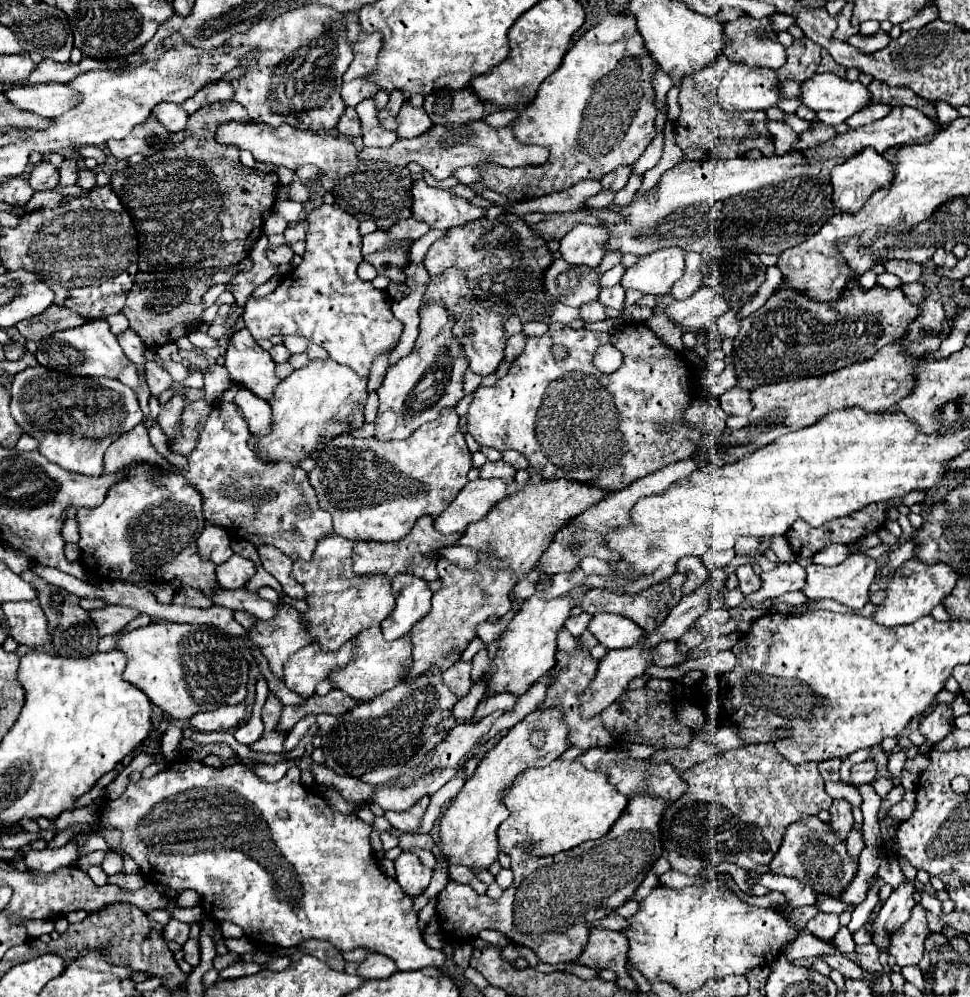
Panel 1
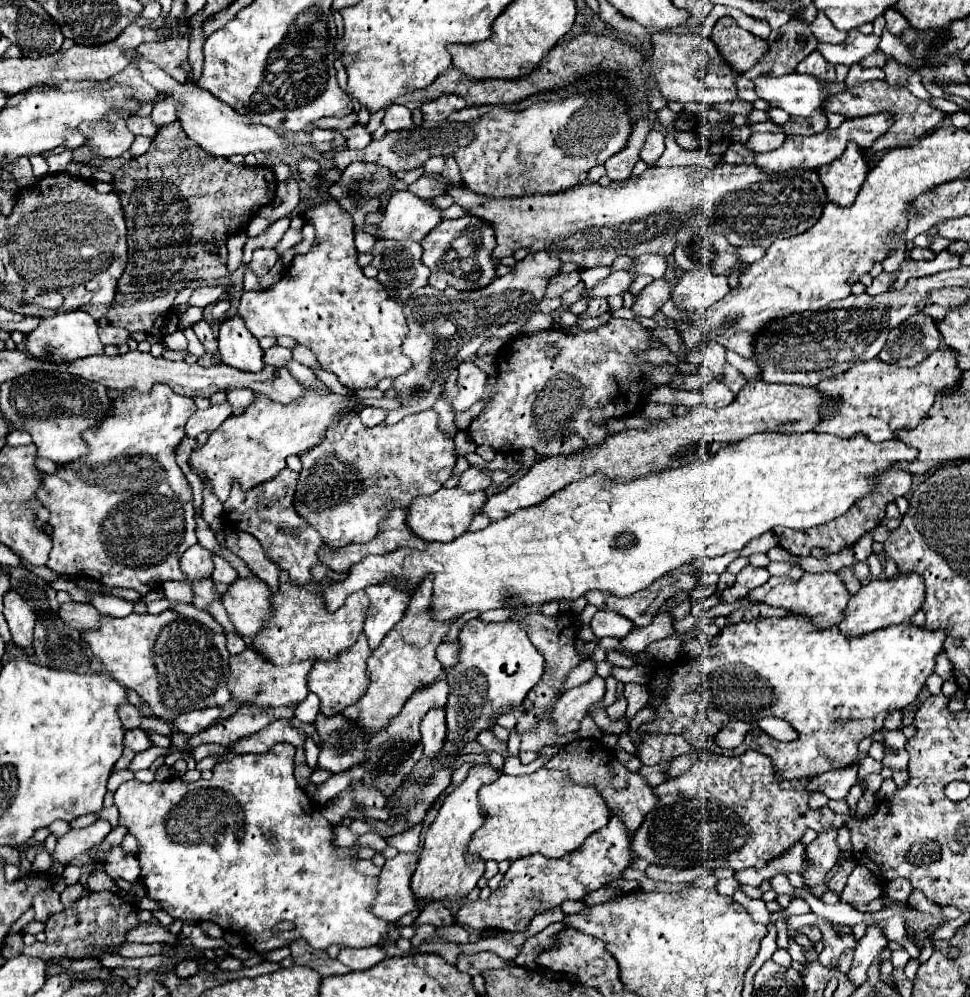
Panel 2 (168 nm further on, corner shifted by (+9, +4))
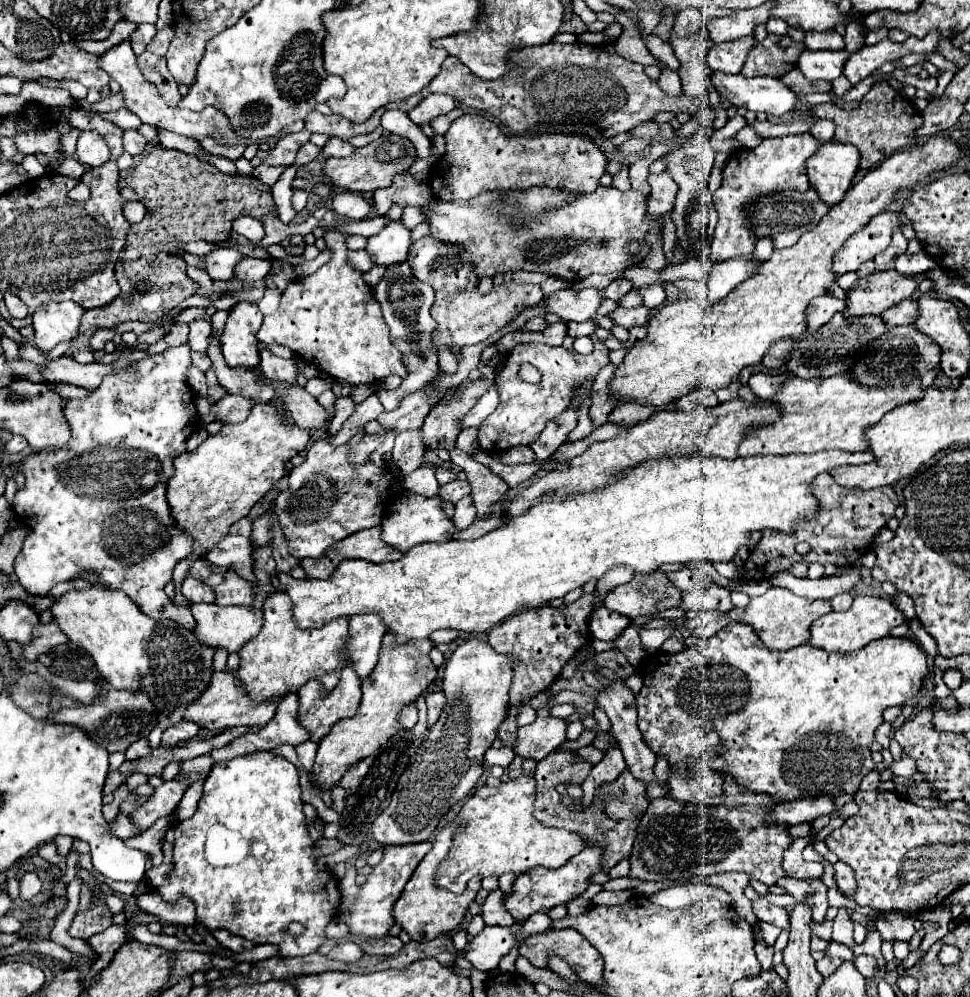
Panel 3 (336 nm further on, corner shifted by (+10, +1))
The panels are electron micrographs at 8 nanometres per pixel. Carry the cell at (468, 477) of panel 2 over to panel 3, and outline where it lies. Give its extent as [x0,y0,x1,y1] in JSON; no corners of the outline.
[438,480,472,504]

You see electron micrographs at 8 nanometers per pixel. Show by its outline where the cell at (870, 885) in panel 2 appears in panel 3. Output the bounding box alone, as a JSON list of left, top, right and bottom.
[854,954,876,978]

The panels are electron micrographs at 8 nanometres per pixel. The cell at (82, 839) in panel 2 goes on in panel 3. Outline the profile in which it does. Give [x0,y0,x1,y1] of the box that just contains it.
[108,814,138,838]

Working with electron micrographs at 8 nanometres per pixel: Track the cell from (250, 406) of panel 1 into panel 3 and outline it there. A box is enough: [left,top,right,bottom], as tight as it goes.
[206,338,272,402]

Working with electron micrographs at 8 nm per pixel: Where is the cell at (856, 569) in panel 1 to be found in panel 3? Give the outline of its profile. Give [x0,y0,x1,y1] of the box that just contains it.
[706,586,832,650]

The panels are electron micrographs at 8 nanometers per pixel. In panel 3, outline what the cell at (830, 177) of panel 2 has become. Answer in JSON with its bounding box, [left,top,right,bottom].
[806,142,858,206]

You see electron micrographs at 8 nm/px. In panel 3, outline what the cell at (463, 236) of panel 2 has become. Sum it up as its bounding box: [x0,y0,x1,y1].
[408,236,480,298]

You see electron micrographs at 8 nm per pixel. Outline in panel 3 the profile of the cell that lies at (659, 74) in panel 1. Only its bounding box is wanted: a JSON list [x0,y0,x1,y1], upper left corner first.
[612,160,630,190]

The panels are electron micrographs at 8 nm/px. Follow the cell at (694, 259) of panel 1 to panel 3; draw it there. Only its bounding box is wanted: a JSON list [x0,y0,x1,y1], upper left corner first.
[610,304,650,328]

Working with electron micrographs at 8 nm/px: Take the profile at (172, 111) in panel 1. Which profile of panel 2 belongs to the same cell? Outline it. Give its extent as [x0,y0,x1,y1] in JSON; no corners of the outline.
[127,117,157,137]

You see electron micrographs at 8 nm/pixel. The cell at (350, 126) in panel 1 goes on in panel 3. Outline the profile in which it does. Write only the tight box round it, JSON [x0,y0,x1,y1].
[296,142,322,166]

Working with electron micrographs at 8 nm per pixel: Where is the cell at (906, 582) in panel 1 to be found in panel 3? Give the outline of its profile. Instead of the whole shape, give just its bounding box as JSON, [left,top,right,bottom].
[810,596,904,652]

